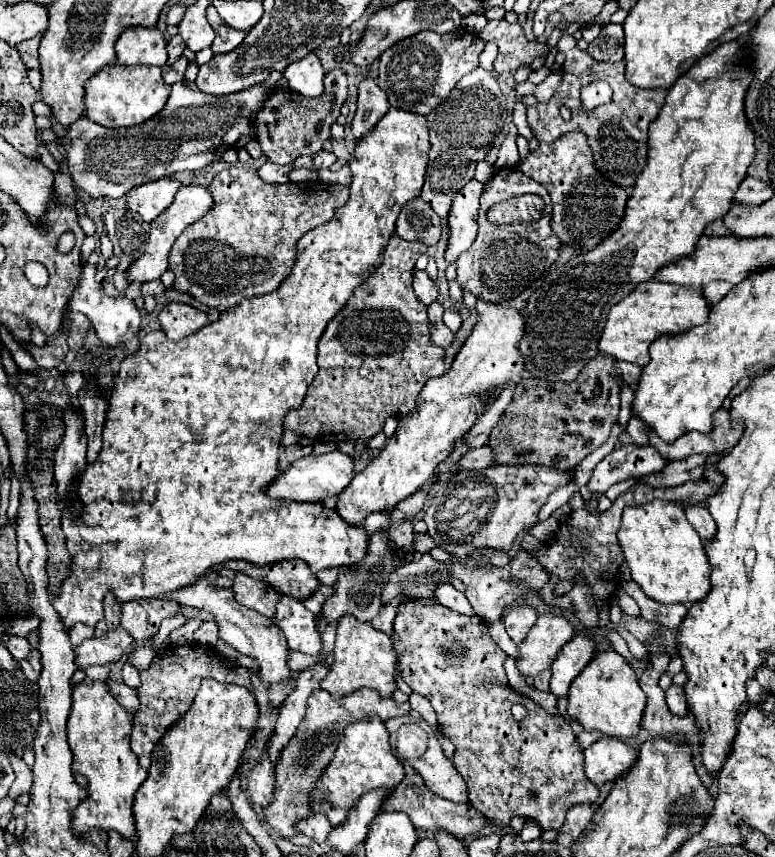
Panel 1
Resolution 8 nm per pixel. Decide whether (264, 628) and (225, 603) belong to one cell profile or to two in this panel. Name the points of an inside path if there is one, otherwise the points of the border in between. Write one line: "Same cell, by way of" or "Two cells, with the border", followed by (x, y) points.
Same cell, by way of (255, 630)

